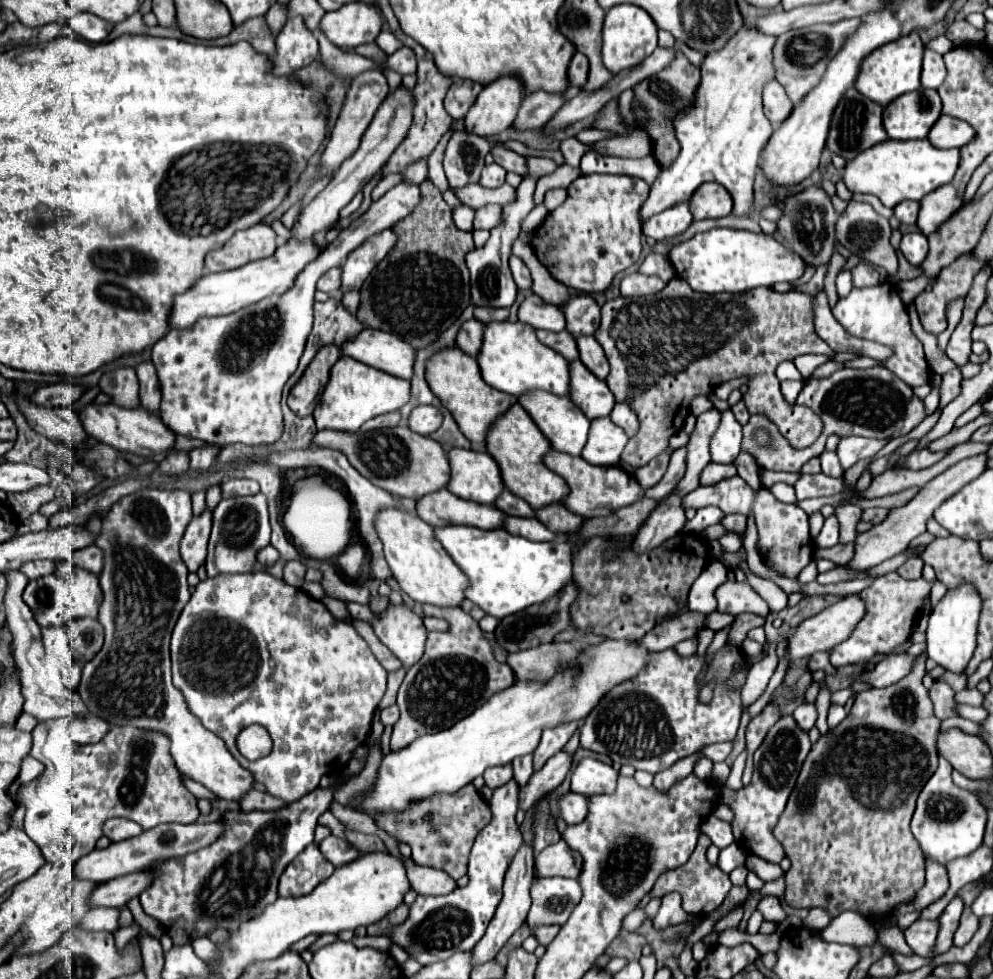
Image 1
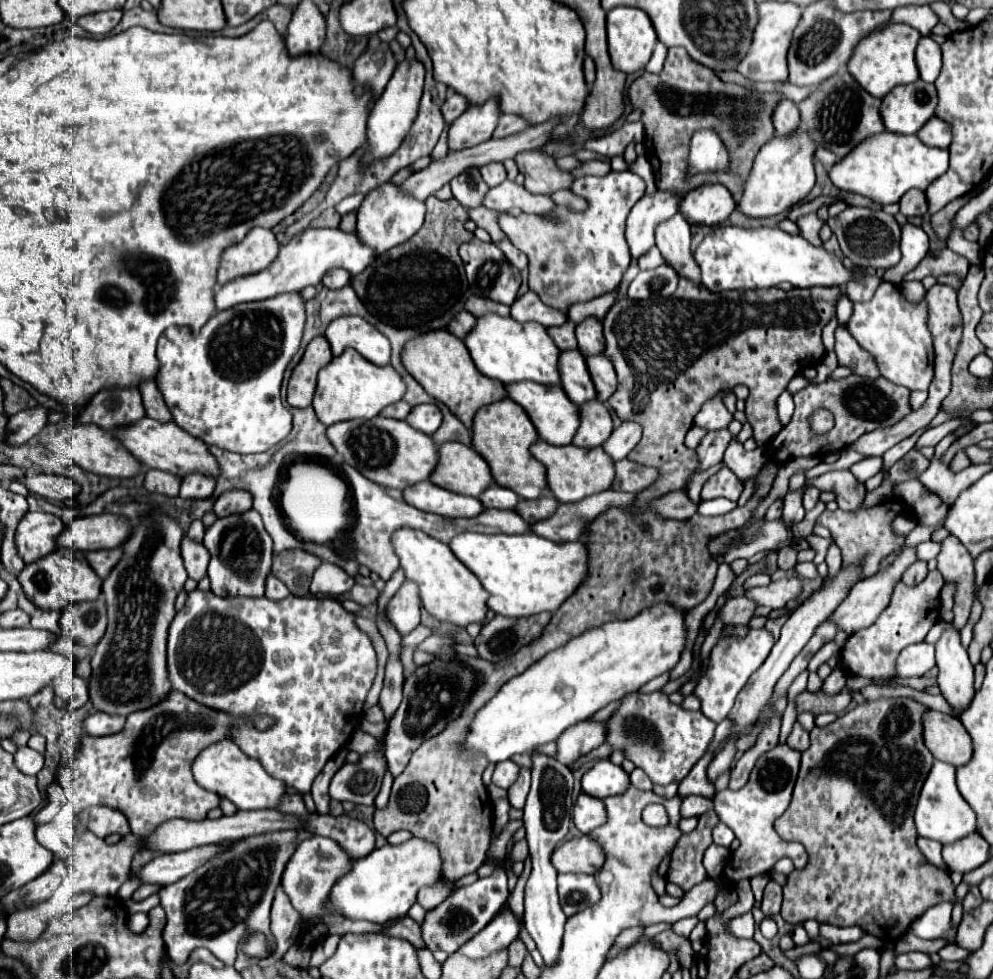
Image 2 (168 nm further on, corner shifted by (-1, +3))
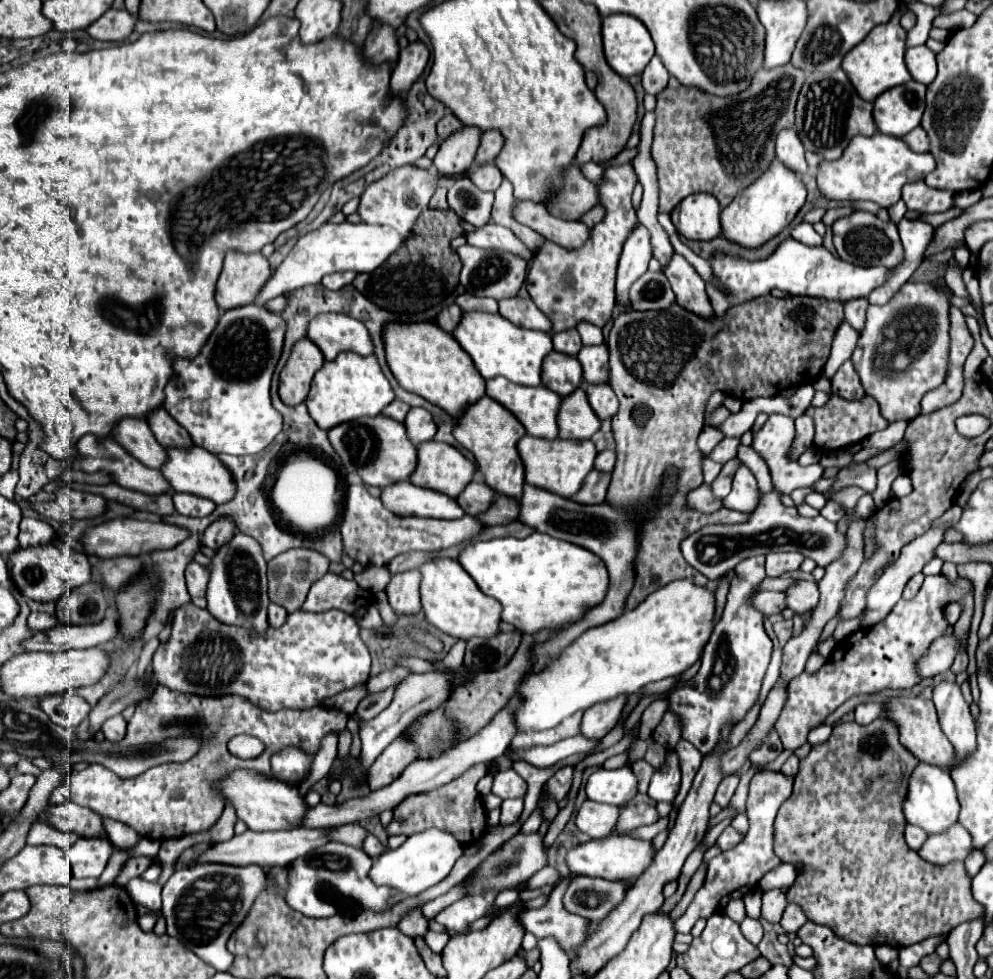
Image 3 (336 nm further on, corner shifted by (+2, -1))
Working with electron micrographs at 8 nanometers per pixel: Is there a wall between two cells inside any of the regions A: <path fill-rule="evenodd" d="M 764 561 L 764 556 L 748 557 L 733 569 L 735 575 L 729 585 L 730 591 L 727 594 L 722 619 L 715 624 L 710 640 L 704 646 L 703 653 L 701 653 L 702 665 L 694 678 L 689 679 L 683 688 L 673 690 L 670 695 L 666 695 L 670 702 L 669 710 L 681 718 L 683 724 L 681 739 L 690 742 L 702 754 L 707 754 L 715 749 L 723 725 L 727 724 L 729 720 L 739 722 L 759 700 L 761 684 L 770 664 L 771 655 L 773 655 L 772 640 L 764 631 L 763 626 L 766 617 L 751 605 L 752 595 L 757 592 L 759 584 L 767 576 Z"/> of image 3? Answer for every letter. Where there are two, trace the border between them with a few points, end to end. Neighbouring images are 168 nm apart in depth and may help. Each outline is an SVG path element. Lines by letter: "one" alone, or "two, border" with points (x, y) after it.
A: one

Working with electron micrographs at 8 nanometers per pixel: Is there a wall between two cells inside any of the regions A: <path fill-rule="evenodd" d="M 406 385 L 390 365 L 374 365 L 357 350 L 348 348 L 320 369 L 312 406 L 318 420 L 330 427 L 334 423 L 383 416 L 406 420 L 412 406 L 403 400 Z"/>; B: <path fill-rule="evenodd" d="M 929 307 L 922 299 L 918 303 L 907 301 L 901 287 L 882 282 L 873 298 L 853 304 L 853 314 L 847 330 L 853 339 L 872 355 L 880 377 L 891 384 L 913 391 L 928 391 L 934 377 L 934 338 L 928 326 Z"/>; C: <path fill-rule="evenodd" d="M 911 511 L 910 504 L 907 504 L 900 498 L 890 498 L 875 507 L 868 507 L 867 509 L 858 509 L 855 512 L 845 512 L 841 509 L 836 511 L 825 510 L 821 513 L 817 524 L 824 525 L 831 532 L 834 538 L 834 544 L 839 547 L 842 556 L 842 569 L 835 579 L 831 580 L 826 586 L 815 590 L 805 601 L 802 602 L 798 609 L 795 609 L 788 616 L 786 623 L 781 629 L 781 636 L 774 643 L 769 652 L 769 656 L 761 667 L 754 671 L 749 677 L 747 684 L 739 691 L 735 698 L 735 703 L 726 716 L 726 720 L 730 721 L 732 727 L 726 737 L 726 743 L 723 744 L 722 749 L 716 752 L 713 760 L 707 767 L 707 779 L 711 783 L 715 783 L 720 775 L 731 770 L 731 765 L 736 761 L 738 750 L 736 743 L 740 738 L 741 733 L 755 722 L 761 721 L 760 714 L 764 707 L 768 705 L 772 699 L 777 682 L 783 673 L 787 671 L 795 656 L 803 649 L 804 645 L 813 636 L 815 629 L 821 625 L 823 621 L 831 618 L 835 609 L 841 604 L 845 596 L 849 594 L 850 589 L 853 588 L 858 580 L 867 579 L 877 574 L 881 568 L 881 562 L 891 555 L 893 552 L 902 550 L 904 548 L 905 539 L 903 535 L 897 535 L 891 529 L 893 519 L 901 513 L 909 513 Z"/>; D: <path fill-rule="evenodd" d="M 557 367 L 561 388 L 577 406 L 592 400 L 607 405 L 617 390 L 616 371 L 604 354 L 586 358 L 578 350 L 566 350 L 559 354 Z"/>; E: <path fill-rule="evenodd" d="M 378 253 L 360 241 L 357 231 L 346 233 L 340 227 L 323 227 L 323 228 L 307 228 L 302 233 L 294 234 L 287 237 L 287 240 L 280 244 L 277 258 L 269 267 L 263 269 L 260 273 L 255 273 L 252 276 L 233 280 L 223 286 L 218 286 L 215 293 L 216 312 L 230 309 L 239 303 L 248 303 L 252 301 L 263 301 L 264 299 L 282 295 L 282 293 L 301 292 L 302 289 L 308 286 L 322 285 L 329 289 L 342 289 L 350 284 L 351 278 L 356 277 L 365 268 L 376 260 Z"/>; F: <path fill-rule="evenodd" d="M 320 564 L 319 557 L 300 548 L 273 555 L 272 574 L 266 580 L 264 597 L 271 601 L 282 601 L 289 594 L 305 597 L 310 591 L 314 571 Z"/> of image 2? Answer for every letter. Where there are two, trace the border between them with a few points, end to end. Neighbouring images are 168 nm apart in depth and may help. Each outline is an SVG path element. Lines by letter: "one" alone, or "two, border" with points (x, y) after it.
A: two, border (402, 400), (399, 399), (388, 404), (381, 410), (380, 415)
B: one
C: two, border (843, 567), (856, 565), (859, 568), (860, 579)
D: two, border (586, 358), (586, 366), (592, 380), (596, 399)
E: two, border (352, 276), (344, 268), (331, 268), (322, 277), (321, 284)
F: two, border (271, 574), (274, 574), (290, 593)

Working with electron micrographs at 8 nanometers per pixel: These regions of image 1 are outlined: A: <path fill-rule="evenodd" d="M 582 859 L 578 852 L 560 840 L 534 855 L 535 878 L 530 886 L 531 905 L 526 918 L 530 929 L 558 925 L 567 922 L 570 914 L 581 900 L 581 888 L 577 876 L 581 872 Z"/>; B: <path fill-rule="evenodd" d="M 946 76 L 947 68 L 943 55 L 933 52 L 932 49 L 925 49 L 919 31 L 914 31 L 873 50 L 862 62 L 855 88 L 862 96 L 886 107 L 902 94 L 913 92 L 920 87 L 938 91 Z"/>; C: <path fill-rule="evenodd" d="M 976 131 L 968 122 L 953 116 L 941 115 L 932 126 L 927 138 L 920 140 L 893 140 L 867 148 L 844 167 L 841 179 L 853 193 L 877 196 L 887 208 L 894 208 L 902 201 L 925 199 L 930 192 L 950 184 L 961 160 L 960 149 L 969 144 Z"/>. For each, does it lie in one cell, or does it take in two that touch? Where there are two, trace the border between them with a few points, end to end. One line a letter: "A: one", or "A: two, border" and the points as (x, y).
A: two, border (535, 877), (561, 876), (576, 879)
B: two, border (925, 49), (920, 71), (921, 86)
C: two, border (926, 139), (940, 148), (957, 147), (959, 149)

